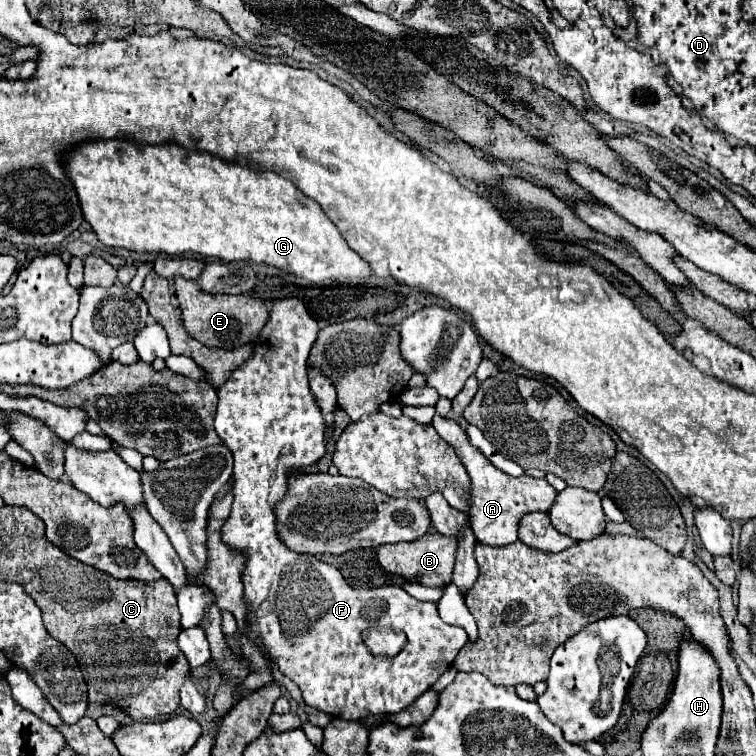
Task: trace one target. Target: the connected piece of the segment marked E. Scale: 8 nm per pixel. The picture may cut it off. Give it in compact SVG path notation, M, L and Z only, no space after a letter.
M177 278L175 280L175 296L179 300L183 326L205 346L213 348L239 348L245 344L253 344L269 320L271 300L263 302L257 296L229 296L229 294L205 294L199 290L199 284L193 280Z

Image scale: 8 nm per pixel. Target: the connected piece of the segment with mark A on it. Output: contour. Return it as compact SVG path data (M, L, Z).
M443 416L433 418L433 428L437 434L455 448L457 456L461 458L461 464L469 472L471 490L469 490L469 520L471 528L475 532L477 542L483 542L487 546L505 546L517 540L517 528L523 514L529 514L533 510L547 512L553 506L553 500L557 496L557 490L545 480L545 478L533 478L533 476L519 476L513 478L501 470L497 470L477 448L473 448L467 442L465 430L455 422L447 420Z

